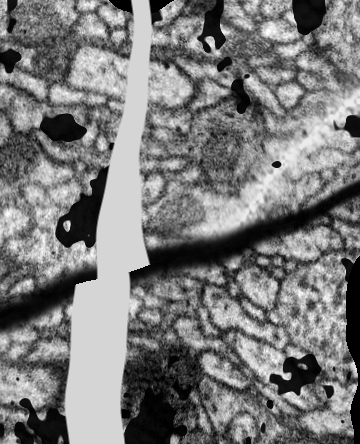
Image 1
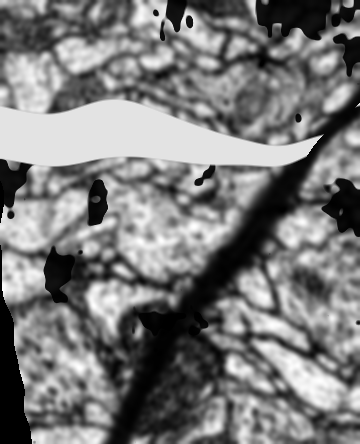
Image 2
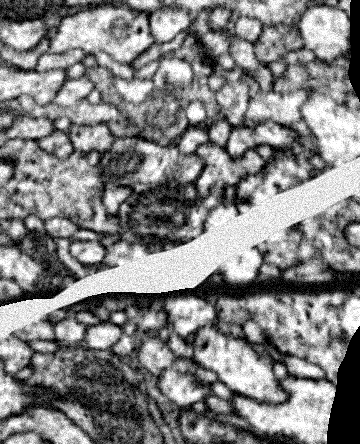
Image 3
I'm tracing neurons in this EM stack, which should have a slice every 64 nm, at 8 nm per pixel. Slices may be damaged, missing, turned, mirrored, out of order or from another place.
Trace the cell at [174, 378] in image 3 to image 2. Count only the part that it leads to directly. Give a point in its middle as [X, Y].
[236, 365]

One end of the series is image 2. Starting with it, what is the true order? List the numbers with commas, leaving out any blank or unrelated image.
2, 1, 3

